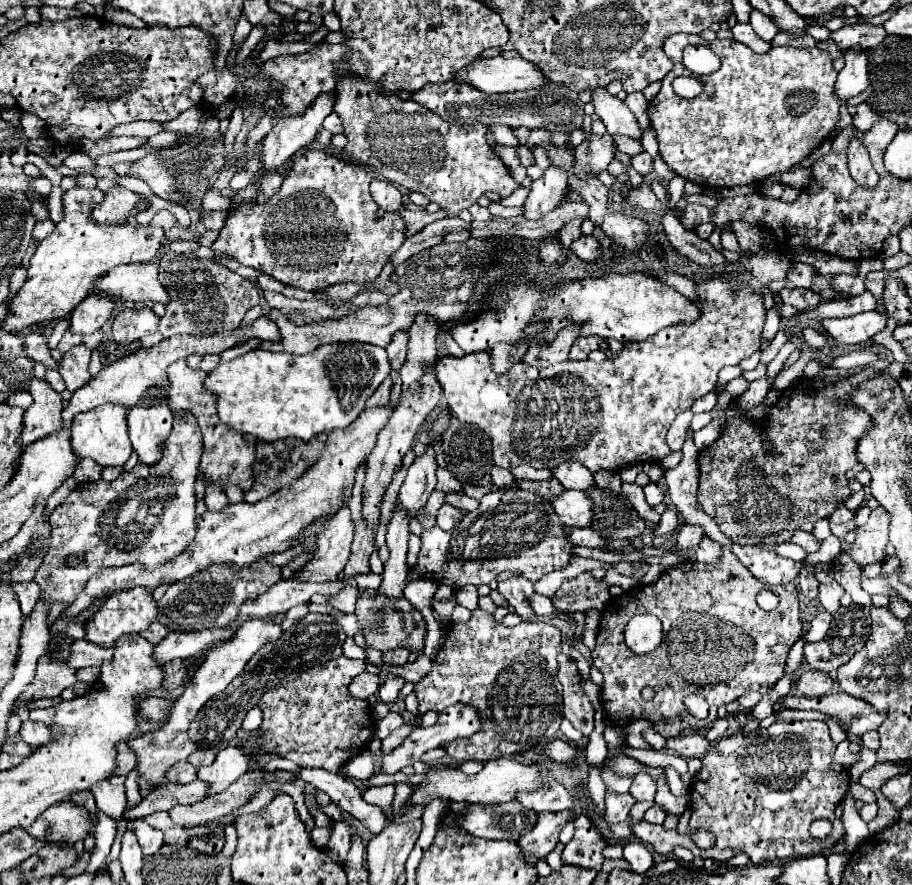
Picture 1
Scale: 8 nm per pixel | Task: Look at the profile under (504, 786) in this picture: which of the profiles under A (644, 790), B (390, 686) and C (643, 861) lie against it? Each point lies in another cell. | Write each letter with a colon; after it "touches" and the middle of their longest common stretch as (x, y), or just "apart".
A: apart
B: apart
C: apart

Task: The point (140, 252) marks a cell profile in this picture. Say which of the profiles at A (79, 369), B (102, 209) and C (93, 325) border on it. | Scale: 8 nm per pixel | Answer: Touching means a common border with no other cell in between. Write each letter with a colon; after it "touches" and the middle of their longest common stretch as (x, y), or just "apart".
A: apart
B: touches (100, 221)
C: touches (78, 303)

